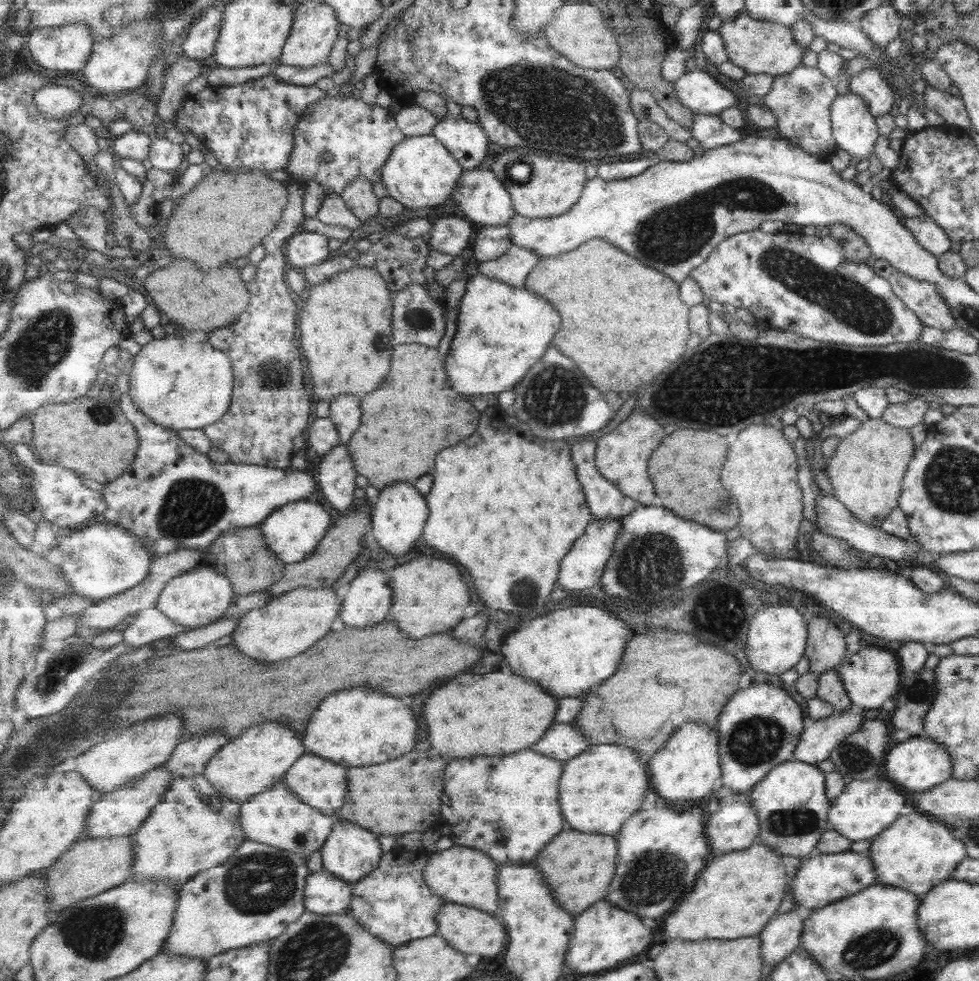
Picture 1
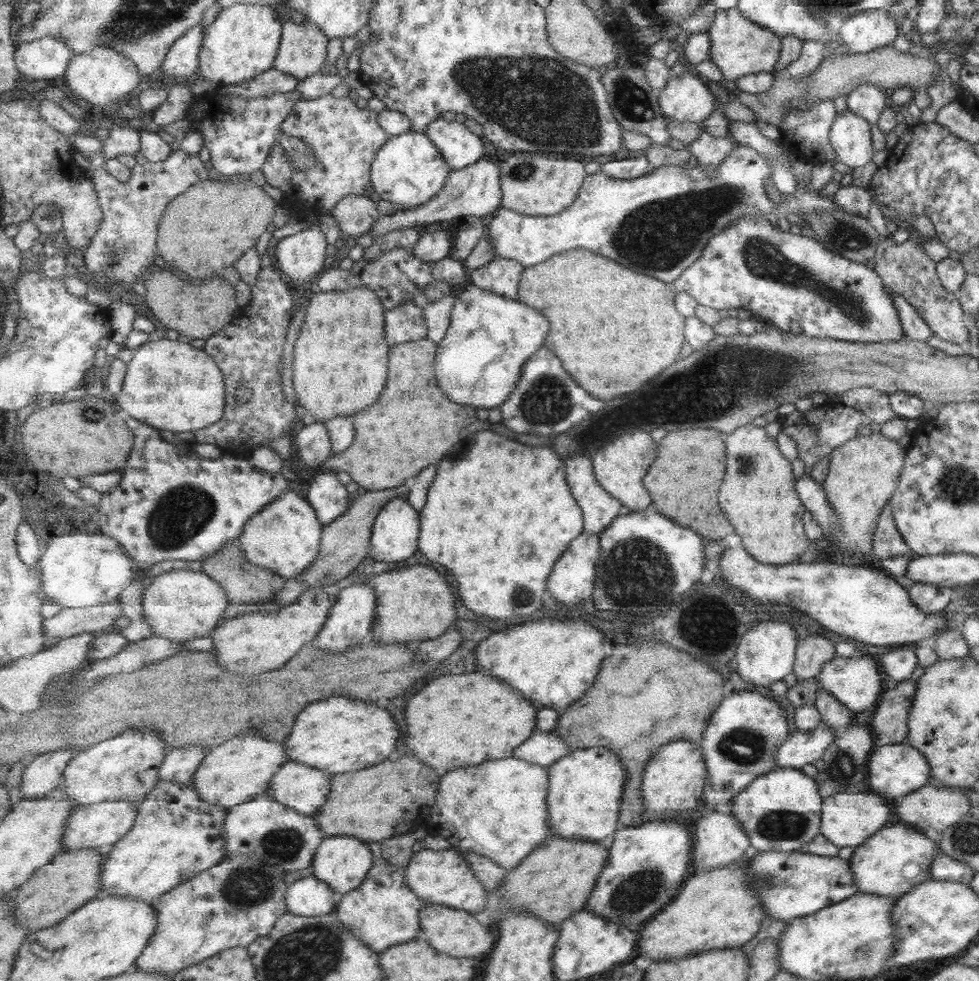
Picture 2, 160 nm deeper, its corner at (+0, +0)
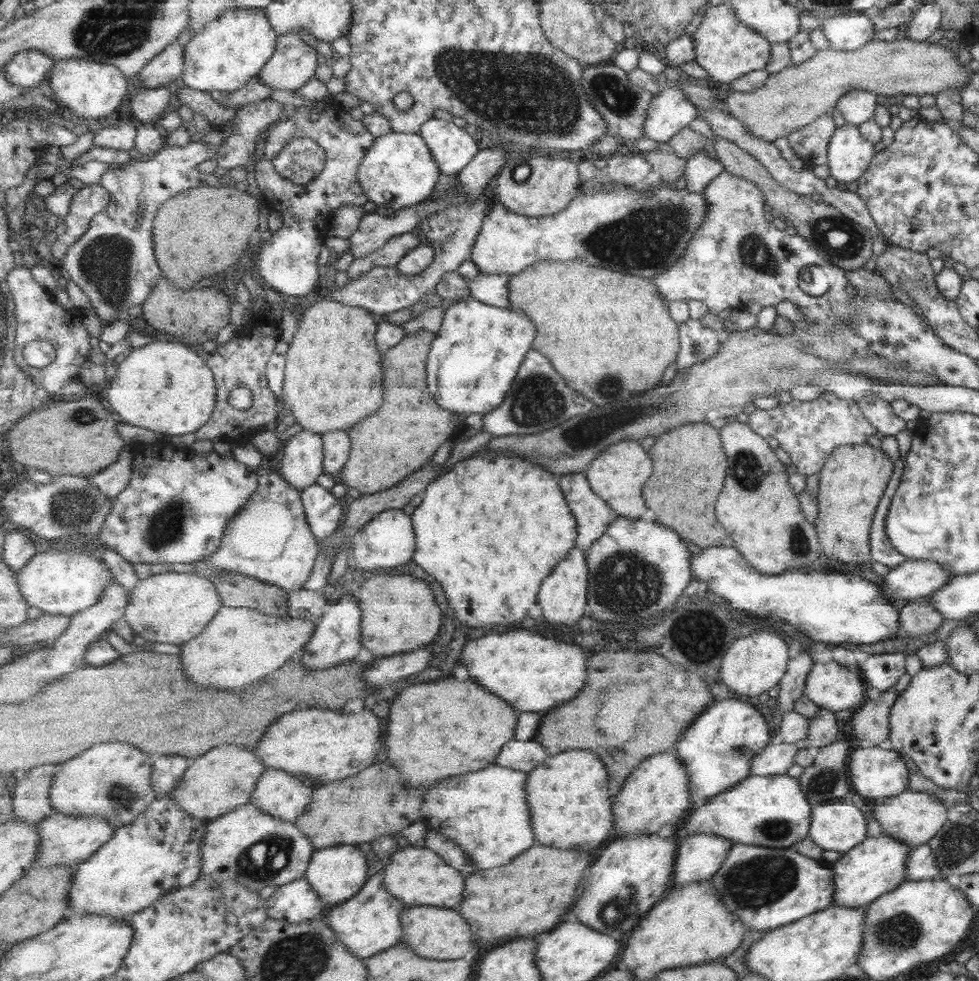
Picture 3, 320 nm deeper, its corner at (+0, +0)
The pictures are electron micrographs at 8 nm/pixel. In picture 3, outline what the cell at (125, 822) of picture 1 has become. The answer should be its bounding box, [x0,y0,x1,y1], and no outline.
[36,813,116,867]

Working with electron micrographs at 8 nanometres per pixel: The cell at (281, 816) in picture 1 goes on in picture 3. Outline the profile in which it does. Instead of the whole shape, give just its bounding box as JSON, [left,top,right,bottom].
[200,802,316,890]

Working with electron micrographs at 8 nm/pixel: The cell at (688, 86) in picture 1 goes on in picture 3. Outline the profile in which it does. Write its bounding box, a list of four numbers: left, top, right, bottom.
[644,81,699,144]

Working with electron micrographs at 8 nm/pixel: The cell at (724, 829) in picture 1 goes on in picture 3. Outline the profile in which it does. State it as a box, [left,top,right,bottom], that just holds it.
[673,832,733,886]

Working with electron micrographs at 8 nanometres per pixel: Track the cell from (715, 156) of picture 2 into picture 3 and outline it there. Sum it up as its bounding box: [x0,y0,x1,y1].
[686,150,726,192]

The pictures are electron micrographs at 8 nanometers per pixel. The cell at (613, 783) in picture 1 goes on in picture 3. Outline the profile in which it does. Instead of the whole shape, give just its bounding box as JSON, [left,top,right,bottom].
[528,749,614,851]

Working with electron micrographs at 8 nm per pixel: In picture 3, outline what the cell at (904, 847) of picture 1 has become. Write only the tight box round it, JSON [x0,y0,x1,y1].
[831,836,913,908]

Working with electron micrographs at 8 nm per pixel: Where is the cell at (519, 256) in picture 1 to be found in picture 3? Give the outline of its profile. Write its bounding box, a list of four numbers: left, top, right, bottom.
[469,273,510,309]

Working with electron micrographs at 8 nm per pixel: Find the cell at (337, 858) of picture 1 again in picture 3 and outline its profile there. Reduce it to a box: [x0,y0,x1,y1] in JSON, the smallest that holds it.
[306,844,368,905]

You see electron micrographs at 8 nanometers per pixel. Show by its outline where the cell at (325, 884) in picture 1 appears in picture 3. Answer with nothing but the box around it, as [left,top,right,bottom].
[266,878,327,923]

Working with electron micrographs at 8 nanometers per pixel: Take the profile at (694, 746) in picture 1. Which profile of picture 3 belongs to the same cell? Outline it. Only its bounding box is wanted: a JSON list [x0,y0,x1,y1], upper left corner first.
[612,752,694,838]

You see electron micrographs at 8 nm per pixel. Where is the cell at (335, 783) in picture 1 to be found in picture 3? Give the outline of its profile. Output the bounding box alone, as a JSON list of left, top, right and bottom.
[250,768,316,822]

